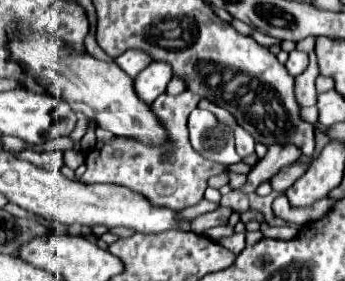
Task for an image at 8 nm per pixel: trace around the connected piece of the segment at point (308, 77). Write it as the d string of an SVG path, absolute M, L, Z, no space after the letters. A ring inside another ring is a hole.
M310 53L310 65L304 73L300 73L296 77L296 99L300 101L300 107L308 107L308 105L316 105L316 77L320 75L320 67L318 67L318 59L316 53Z

